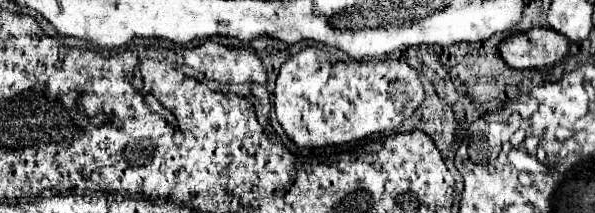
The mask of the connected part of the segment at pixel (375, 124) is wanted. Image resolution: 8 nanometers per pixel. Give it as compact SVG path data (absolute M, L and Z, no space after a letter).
M309 46L281 66L273 106L285 134L297 146L321 148L397 130L421 106L424 96L417 72L401 60L319 62Z

